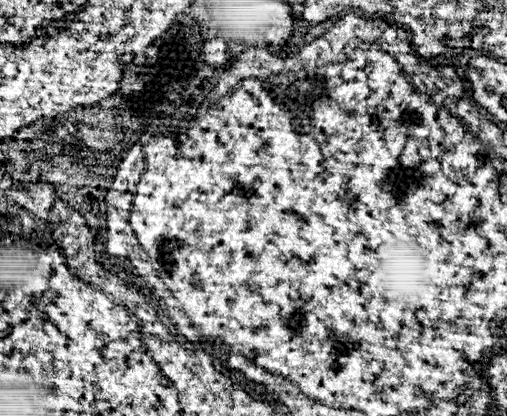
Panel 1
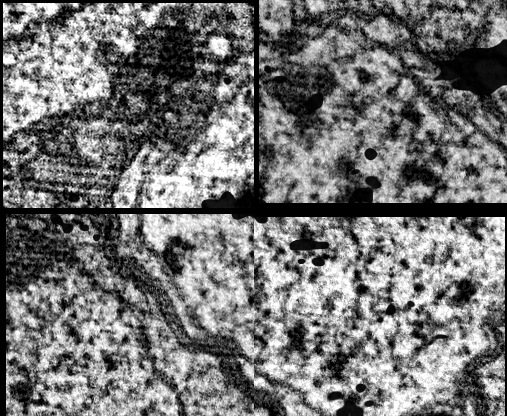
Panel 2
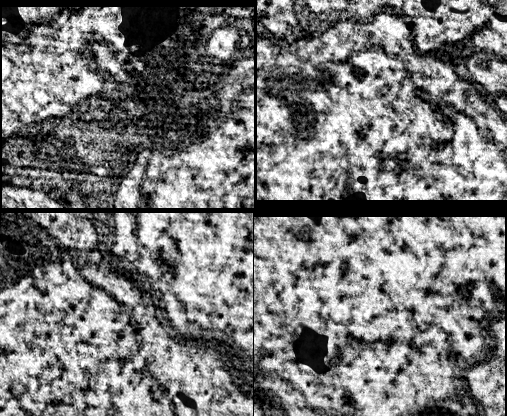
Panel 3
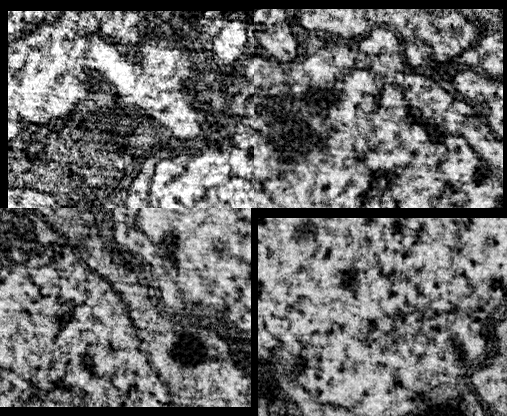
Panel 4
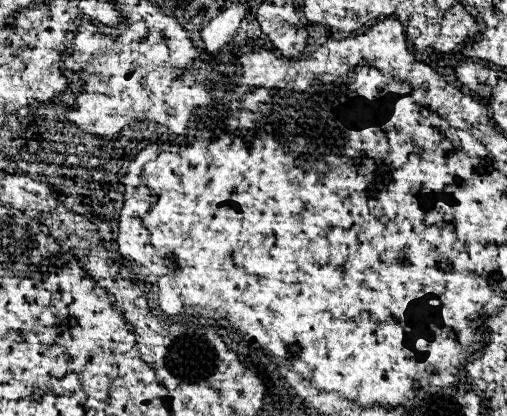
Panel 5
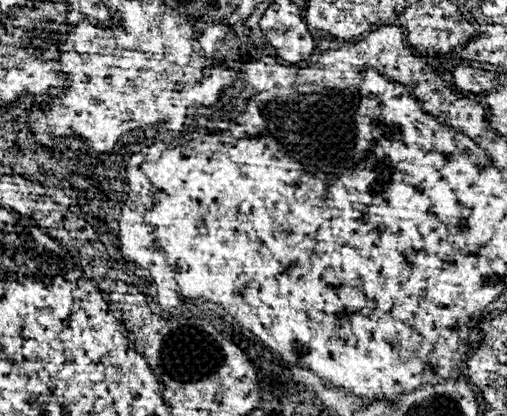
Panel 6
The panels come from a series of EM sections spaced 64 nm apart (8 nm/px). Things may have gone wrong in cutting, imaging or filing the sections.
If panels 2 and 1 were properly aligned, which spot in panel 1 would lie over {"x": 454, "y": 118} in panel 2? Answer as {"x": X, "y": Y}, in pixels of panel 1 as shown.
{"x": 447, "y": 120}

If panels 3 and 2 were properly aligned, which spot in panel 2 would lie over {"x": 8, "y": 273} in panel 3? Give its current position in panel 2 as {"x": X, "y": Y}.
{"x": 14, "y": 274}

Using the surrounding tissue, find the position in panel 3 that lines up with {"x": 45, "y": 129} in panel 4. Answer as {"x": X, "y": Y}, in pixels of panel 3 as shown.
{"x": 39, "y": 125}

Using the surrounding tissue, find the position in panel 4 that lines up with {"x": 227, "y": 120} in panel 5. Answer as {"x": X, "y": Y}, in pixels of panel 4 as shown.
{"x": 235, "y": 131}

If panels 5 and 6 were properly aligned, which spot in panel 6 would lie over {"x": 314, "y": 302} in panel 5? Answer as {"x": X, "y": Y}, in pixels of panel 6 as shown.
{"x": 312, "y": 296}

